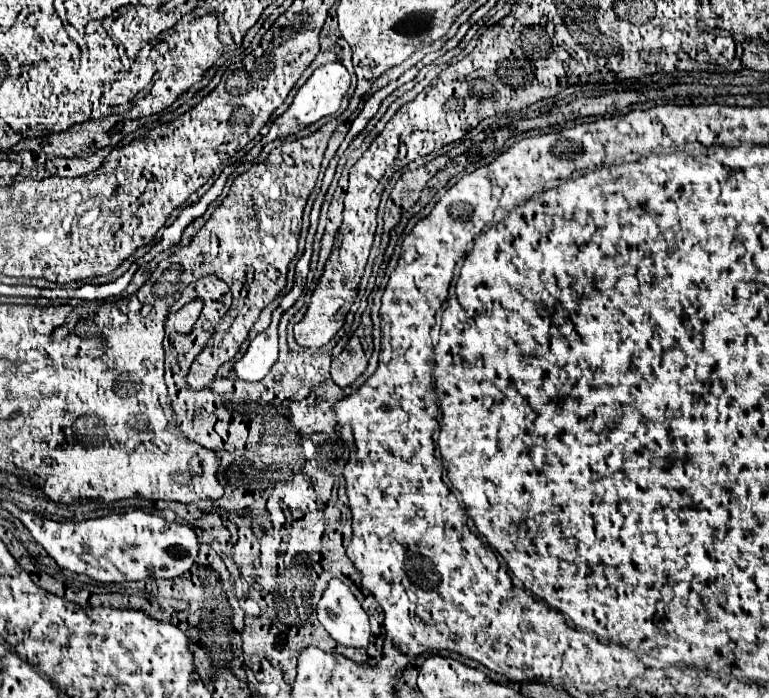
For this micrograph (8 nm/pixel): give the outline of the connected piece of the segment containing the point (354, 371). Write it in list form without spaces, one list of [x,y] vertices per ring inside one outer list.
[[[354,333],[346,343],[346,349],[332,361],[330,375],[334,383],[340,387],[354,383],[364,373],[370,355],[372,355],[370,339]]]

